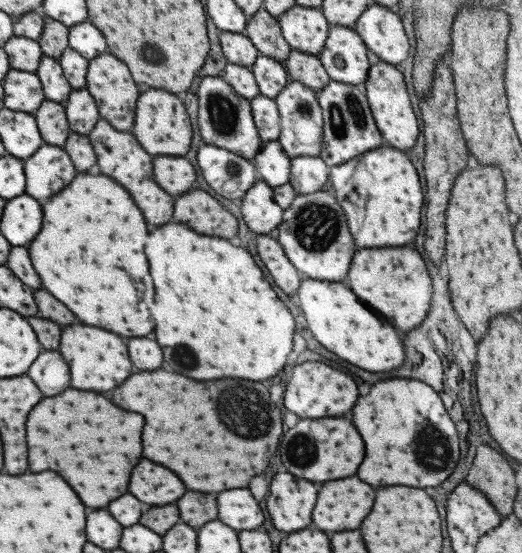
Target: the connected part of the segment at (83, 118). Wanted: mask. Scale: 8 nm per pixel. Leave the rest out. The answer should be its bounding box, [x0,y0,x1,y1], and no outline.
[63,88,100,136]

